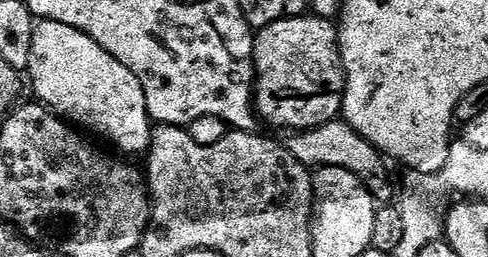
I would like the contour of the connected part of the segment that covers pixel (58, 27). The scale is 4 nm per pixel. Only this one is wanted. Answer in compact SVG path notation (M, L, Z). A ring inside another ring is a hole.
M39 19L34 26L32 54L28 69L28 80L34 83L34 92L46 107L54 109L59 116L81 126L99 132L106 140L115 144L113 147L121 153L145 153L151 146L152 117L150 100L146 97L146 84L143 77L129 64L116 59L106 48L101 48L87 32L65 20Z

